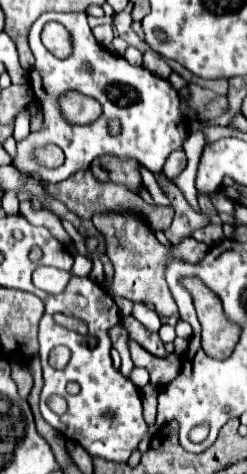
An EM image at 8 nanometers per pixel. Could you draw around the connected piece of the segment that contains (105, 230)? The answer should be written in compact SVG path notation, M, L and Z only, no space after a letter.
M94 215L92 221L106 241L106 255L110 257L116 271L110 289L120 297L124 297L124 293L132 293L130 299L138 303L148 303L154 307L168 307L168 317L176 313L176 303L164 279L168 259L198 263L208 253L208 245L194 239L184 239L176 249L168 251L162 243L156 241L156 237L148 231L148 227L144 227L140 219L132 219L132 215L128 217L126 215Z

